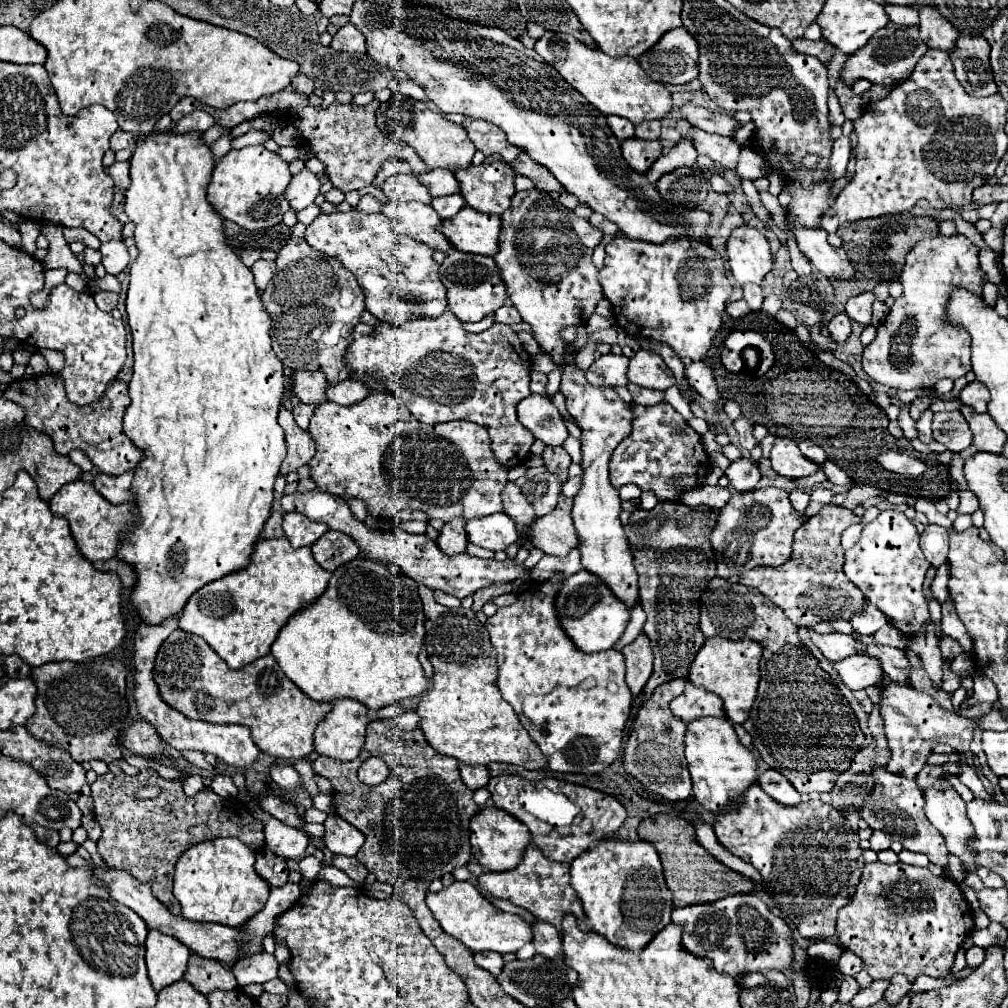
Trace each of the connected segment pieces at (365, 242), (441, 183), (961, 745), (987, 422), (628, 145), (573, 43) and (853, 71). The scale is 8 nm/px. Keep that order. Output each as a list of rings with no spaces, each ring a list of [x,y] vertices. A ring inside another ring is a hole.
[[[351,209],[347,213],[321,213],[305,233],[305,241],[325,255],[337,257],[359,281],[365,293],[365,307],[379,321],[389,321],[395,327],[417,317],[439,317],[445,307],[445,287],[439,277],[439,265],[433,261],[433,251],[423,243],[397,235],[389,227],[389,219],[381,213],[363,213]]]
[[[431,169],[425,175],[421,175],[419,181],[429,189],[429,193],[433,197],[453,195],[453,193],[459,193],[459,189],[461,189],[461,187],[457,187],[455,173],[451,173],[449,169]]]
[[[879,683],[883,687],[883,699],[881,699],[881,715],[885,721],[885,735],[891,749],[891,761],[887,763],[887,769],[895,775],[901,775],[905,779],[915,779],[915,775],[925,765],[931,749],[937,743],[947,743],[959,753],[963,753],[973,737],[973,729],[977,727],[977,717],[969,719],[959,713],[943,711],[935,699],[929,695],[913,689],[909,683]]]
[[[963,407],[963,417],[967,419],[971,431],[973,431],[973,445],[979,451],[989,451],[1001,455],[1007,435],[997,429],[997,423],[993,423],[991,415],[979,415],[971,407]]]
[[[633,137],[621,143],[621,151],[629,167],[633,167],[637,173],[645,173],[655,163],[655,159],[661,155],[663,149],[659,141],[645,141],[645,139]]]
[[[547,31],[543,37],[537,39],[535,51],[557,71],[561,77],[575,87],[589,103],[593,103],[603,115],[619,115],[627,117],[631,123],[641,123],[645,119],[663,119],[675,105],[671,93],[661,85],[647,77],[641,65],[633,57],[613,59],[605,55],[597,47],[589,47],[573,35],[563,35]]]
[[[887,23],[877,35],[873,35],[873,39],[869,39],[869,43],[865,47],[861,47],[861,51],[855,51],[847,59],[847,63],[843,65],[843,71],[841,71],[841,79],[847,85],[853,85],[859,77],[865,77],[871,83],[893,87],[893,85],[899,85],[901,81],[905,81],[913,73],[917,61],[925,55],[925,51],[929,51],[929,47],[925,47],[925,43],[921,43],[917,25],[901,27],[895,23]]]

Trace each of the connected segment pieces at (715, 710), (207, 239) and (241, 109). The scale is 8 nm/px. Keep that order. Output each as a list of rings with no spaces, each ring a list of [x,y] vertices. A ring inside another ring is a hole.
[[[687,681],[685,691],[671,701],[671,713],[683,723],[691,723],[693,719],[699,719],[705,715],[725,717],[721,699],[715,693],[705,691],[703,687],[695,687],[691,681]]]
[[[201,131],[151,133],[137,141],[137,147],[129,163],[131,163],[131,185],[125,191],[125,213],[135,223],[135,245],[139,249],[139,257],[131,263],[131,269],[129,269],[131,279],[129,279],[129,291],[127,291],[127,317],[129,317],[129,327],[133,333],[135,367],[133,367],[133,377],[129,383],[131,405],[125,411],[123,431],[139,449],[143,449],[145,459],[137,465],[135,479],[133,479],[137,515],[133,515],[133,519],[129,521],[125,529],[127,539],[119,547],[117,557],[135,567],[137,585],[131,595],[131,603],[139,611],[139,617],[145,623],[155,625],[171,615],[179,615],[187,599],[205,583],[211,583],[215,579],[221,579],[233,571],[247,567],[253,545],[257,543],[259,533],[271,515],[269,511],[273,505],[273,483],[287,455],[283,429],[277,423],[277,413],[279,413],[281,399],[285,393],[287,377],[283,373],[285,371],[283,363],[277,359],[275,351],[271,349],[271,337],[269,337],[271,317],[261,303],[257,285],[253,283],[253,273],[249,267],[245,267],[239,255],[227,243],[227,237],[223,231],[225,219],[221,219],[215,207],[211,207],[211,203],[207,201],[207,185],[211,179],[211,171],[215,167],[215,159],[209,145],[203,141],[203,133]]]
[[[287,87],[285,91],[277,93],[277,95],[271,95],[271,97],[261,97],[257,101],[243,101],[243,103],[235,103],[227,109],[213,109],[213,107],[207,107],[203,103],[199,103],[197,99],[181,99],[173,109],[171,109],[171,119],[173,121],[179,121],[183,115],[195,111],[195,109],[203,109],[207,113],[211,113],[215,117],[215,121],[223,127],[235,127],[237,121],[247,121],[247,119],[255,119],[259,117],[261,113],[265,111],[291,111],[295,113],[295,117],[299,119],[297,121],[297,127],[301,131],[301,137],[307,141],[307,145],[311,145],[311,149],[315,151],[315,155],[327,165],[327,175],[333,183],[333,187],[341,189],[343,193],[347,191],[353,191],[353,189],[363,189],[367,187],[377,171],[381,169],[381,165],[385,163],[385,159],[391,159],[393,157],[399,157],[403,159],[405,163],[411,165],[411,171],[413,175],[421,175],[427,171],[427,165],[421,163],[421,157],[409,147],[405,145],[403,149],[393,143],[391,139],[387,139],[375,125],[375,111],[377,111],[377,99],[373,99],[369,105],[365,107],[357,107],[357,105],[341,105],[341,103],[333,103],[329,109],[321,109],[321,107],[311,107],[305,103],[305,97],[297,95],[293,91],[293,87]]]

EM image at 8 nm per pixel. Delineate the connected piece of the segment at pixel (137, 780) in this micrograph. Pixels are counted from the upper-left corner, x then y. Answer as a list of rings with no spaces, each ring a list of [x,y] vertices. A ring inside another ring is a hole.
[[[141,769],[137,775],[105,773],[91,785],[93,813],[103,829],[97,841],[97,851],[109,867],[129,871],[141,883],[151,885],[151,893],[173,915],[181,915],[179,903],[171,893],[173,871],[177,859],[197,843],[217,837],[237,837],[255,853],[265,847],[263,825],[253,819],[249,809],[237,799],[219,797],[213,789],[205,787],[195,797],[187,797],[183,791],[183,779],[165,779],[155,769]],[[155,785],[161,793],[155,799],[137,799],[135,793],[143,787]]]

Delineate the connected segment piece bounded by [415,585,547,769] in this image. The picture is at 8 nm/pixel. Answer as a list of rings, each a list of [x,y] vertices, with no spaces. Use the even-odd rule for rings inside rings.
[[[419,587],[419,595],[425,609],[425,649],[429,661],[433,665],[433,689],[423,695],[415,707],[415,713],[421,717],[419,729],[423,731],[427,743],[441,755],[449,755],[467,765],[489,765],[491,761],[513,763],[525,769],[543,769],[547,765],[545,755],[537,747],[537,743],[529,737],[525,727],[519,723],[511,705],[501,697],[497,689],[497,665],[495,665],[495,647],[489,641],[489,633],[485,625],[481,625],[475,617],[473,609],[453,611],[435,601],[433,591],[427,587]]]

